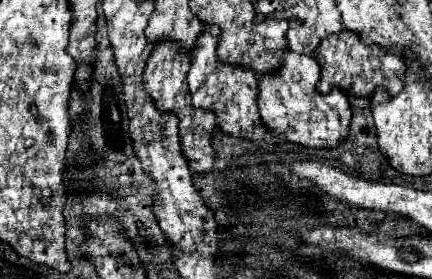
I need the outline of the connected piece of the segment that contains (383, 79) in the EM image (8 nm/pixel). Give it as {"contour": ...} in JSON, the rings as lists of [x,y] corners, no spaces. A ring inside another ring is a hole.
{"contour":[[[347,28],[321,40],[315,50],[315,58],[321,64],[321,80],[317,84],[319,92],[329,92],[329,88],[339,86],[355,96],[369,96],[377,86],[385,86],[389,94],[397,94],[403,88],[403,72],[407,68],[405,58],[401,54],[387,52],[383,46],[365,44],[357,32]]]}

